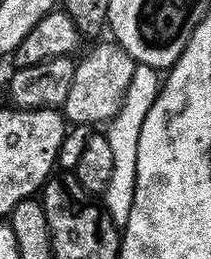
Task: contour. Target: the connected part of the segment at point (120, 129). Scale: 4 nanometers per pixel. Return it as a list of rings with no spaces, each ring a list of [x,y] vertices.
[[[137,65],[134,76],[130,76],[130,88],[126,88],[126,96],[118,112],[106,126],[110,149],[114,156],[114,173],[110,176],[110,184],[103,192],[102,205],[120,228],[124,227],[126,220],[130,220],[130,208],[134,204],[134,188],[138,176],[138,136],[142,133],[146,112],[150,112],[150,104],[154,104],[154,100],[160,94],[161,85],[162,78],[157,70]]]

